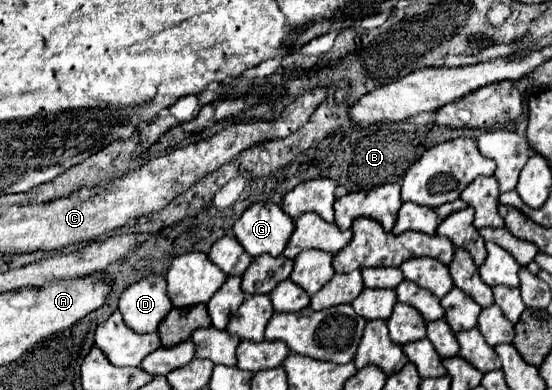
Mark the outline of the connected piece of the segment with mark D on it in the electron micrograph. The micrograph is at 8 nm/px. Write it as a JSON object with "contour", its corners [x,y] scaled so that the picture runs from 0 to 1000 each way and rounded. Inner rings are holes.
{"contour":[[[274,703],[237,728],[216,764],[216,795],[226,831],[259,856],[281,851],[310,790],[313,779],[303,759],[303,723],[288,703]]]}

